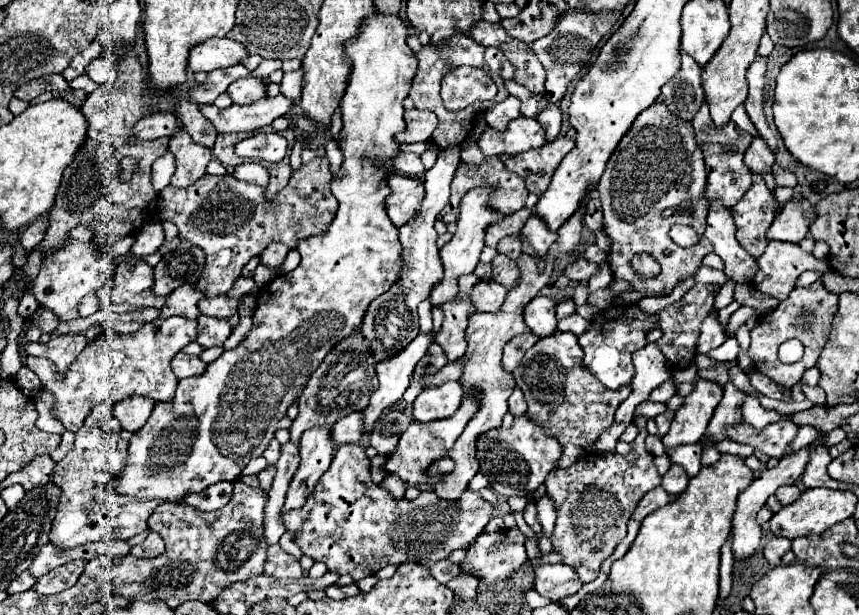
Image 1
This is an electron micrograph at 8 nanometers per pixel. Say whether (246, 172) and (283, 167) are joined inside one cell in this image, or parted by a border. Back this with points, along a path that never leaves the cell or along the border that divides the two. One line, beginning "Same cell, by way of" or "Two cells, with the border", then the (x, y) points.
Two cells, with the border (259, 161), (260, 165), (262, 165), (262, 167), (265, 167), (268, 170), (268, 173), (270, 173), (269, 186), (267, 186), (266, 188)

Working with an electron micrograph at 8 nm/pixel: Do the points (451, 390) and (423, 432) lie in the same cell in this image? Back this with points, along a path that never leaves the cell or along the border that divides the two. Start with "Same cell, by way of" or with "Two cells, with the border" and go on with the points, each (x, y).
Two cells, with the border (412, 419), (422, 423), (429, 423), (430, 421), (451, 417), (460, 406), (464, 394), (463, 387)

